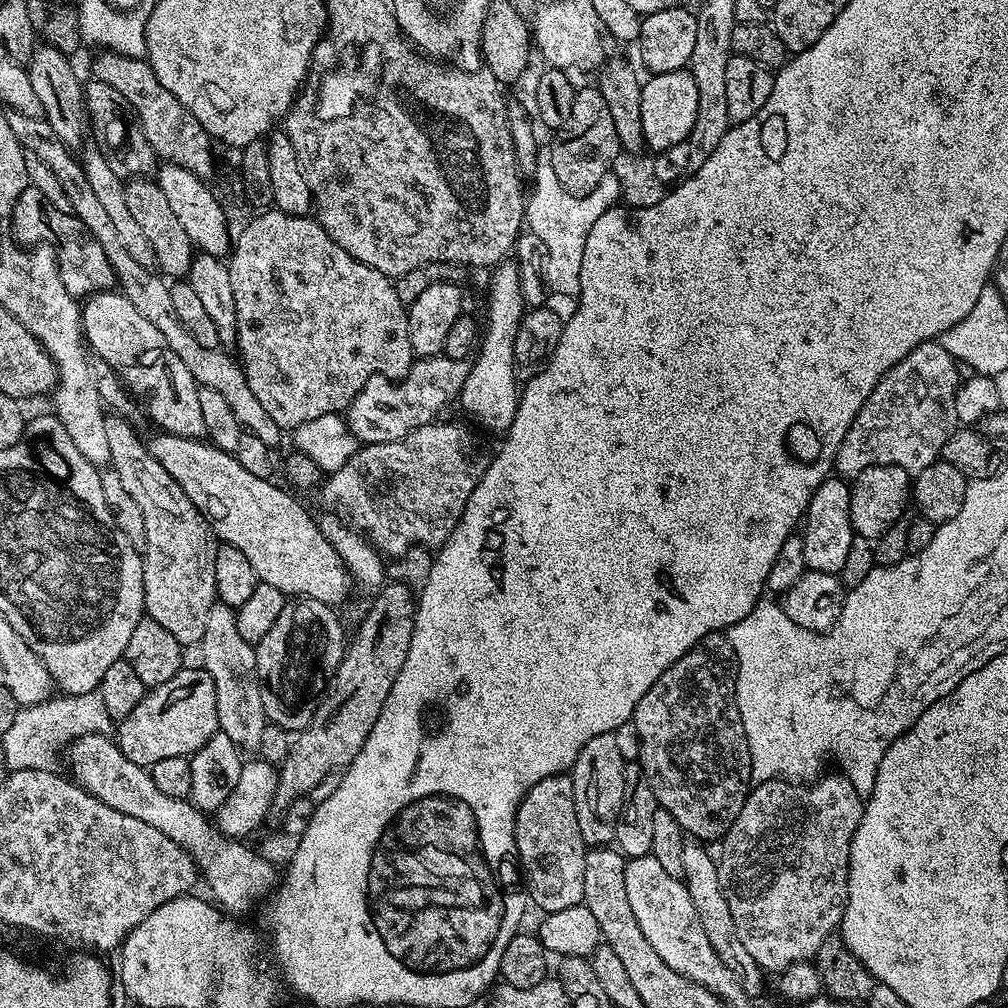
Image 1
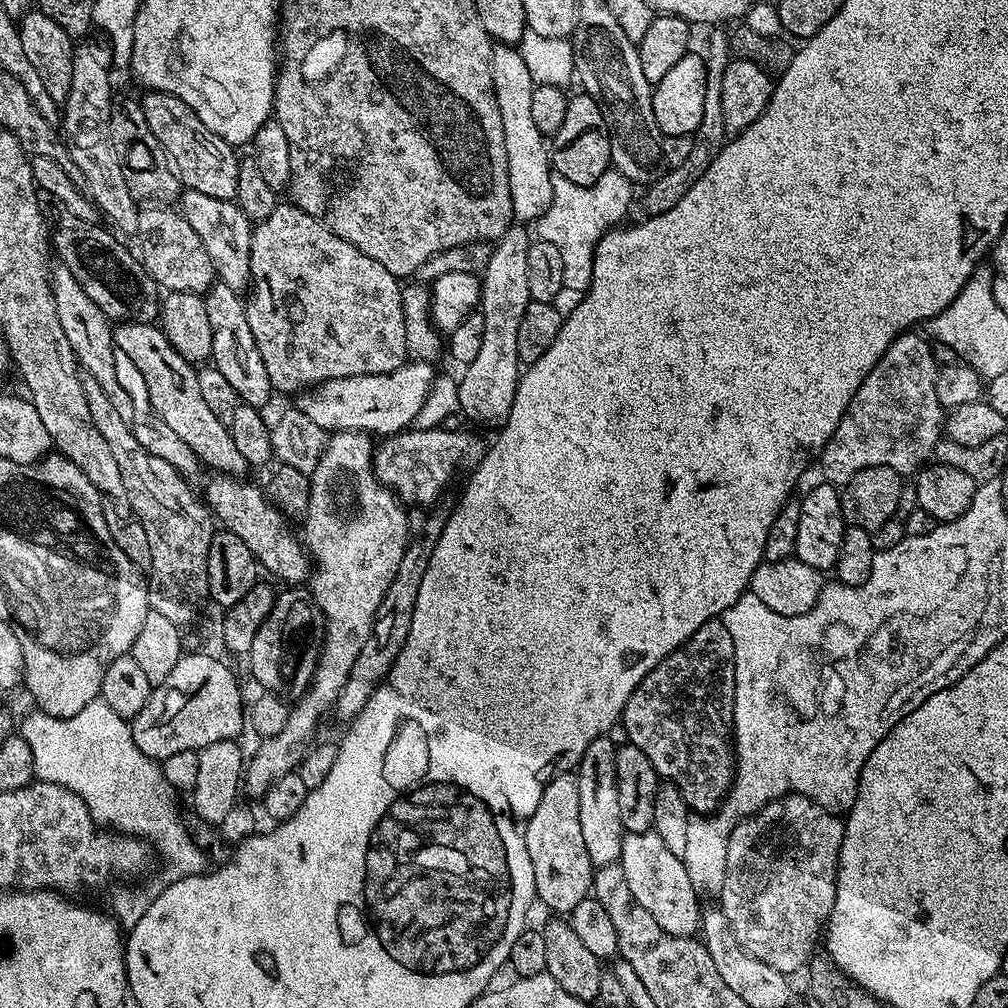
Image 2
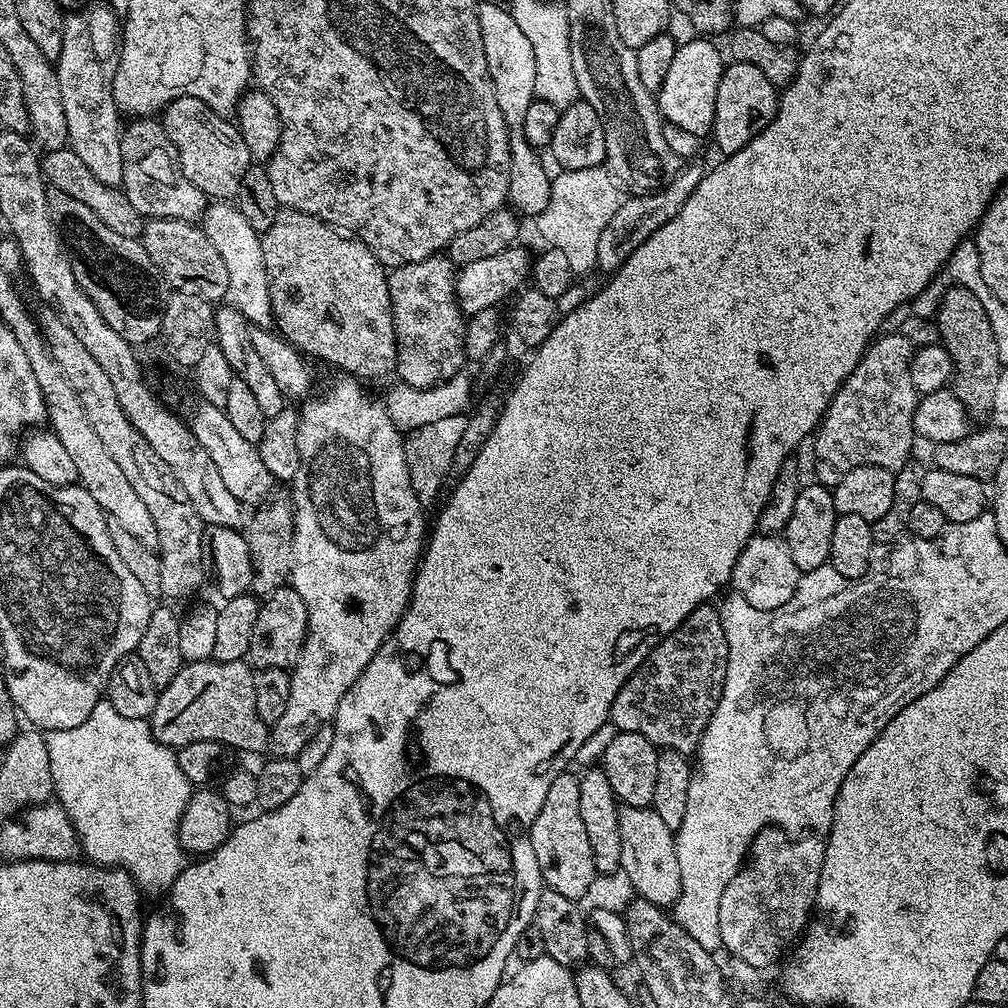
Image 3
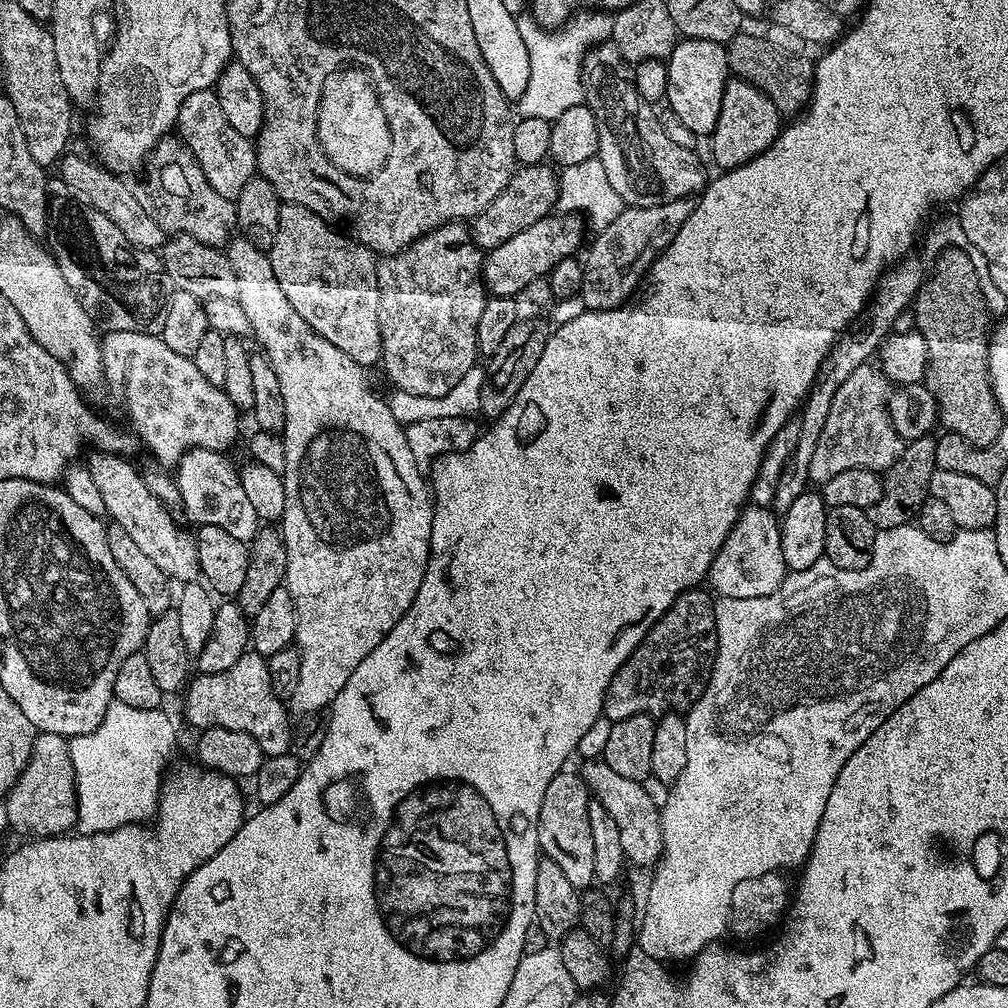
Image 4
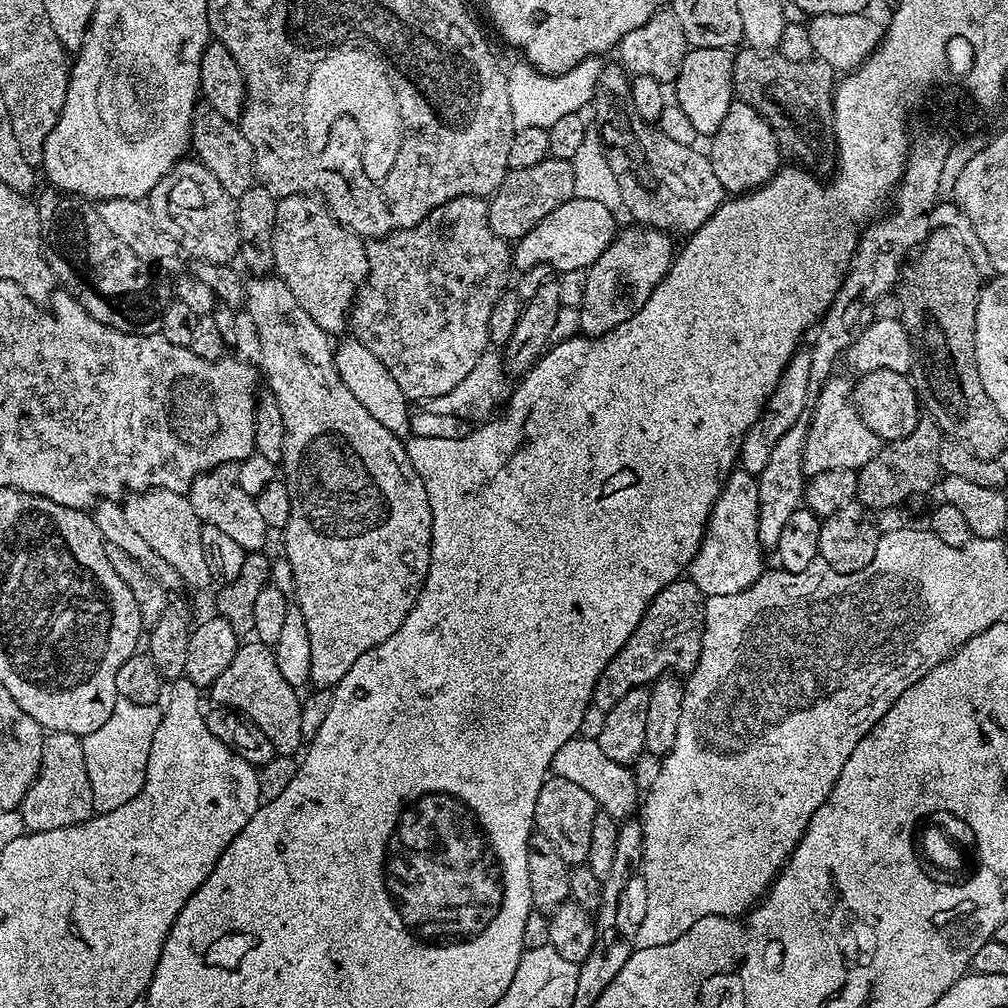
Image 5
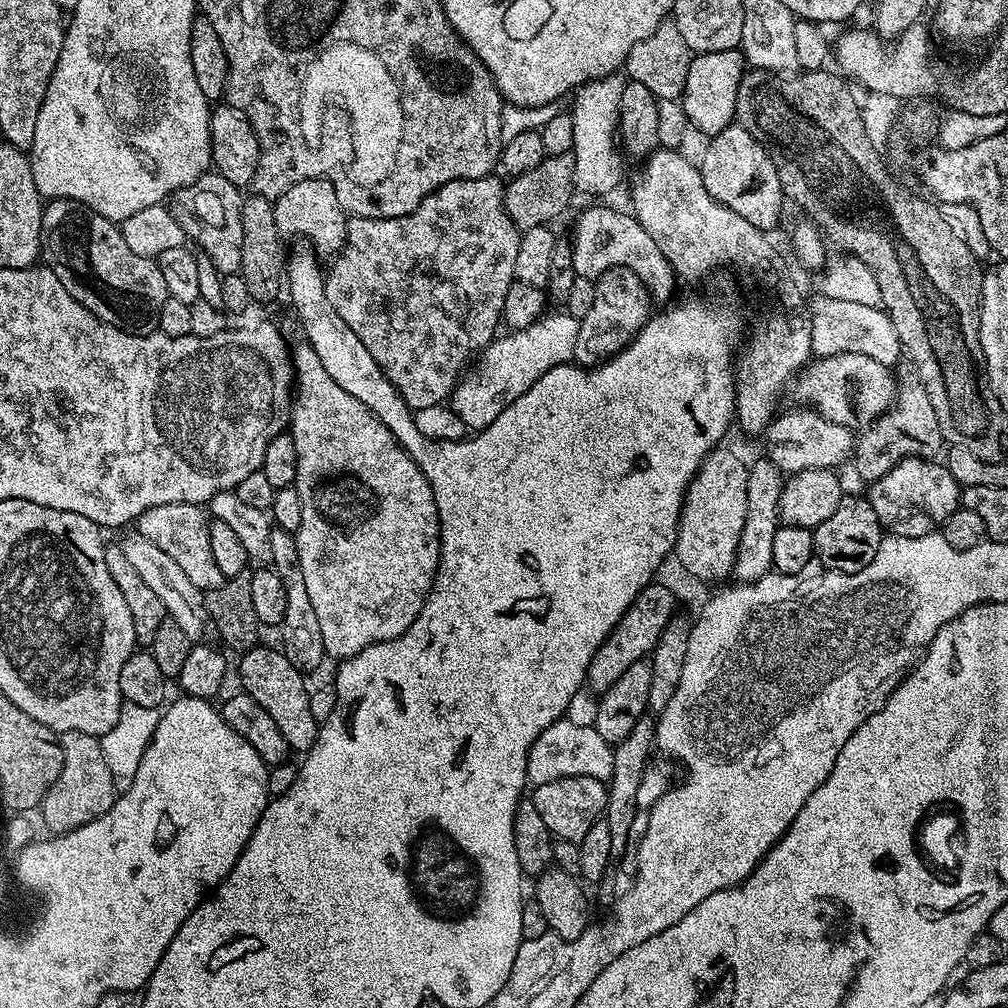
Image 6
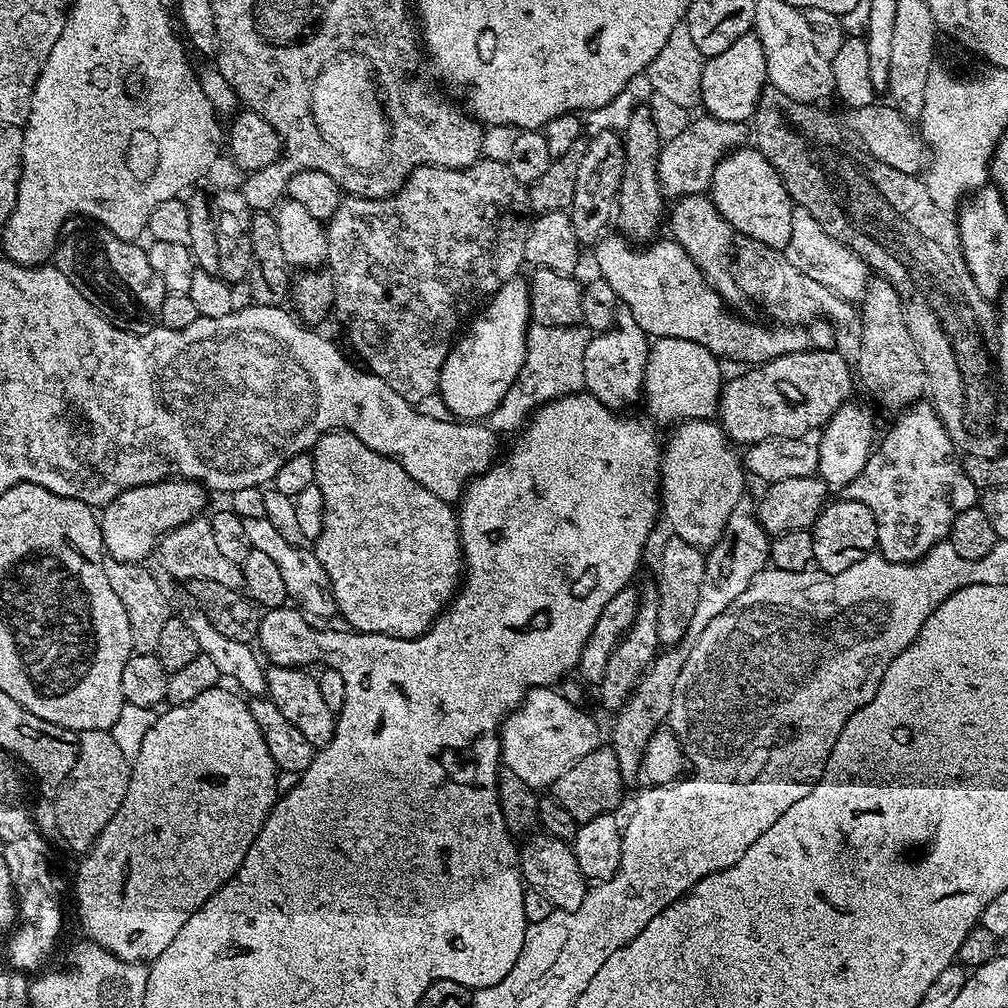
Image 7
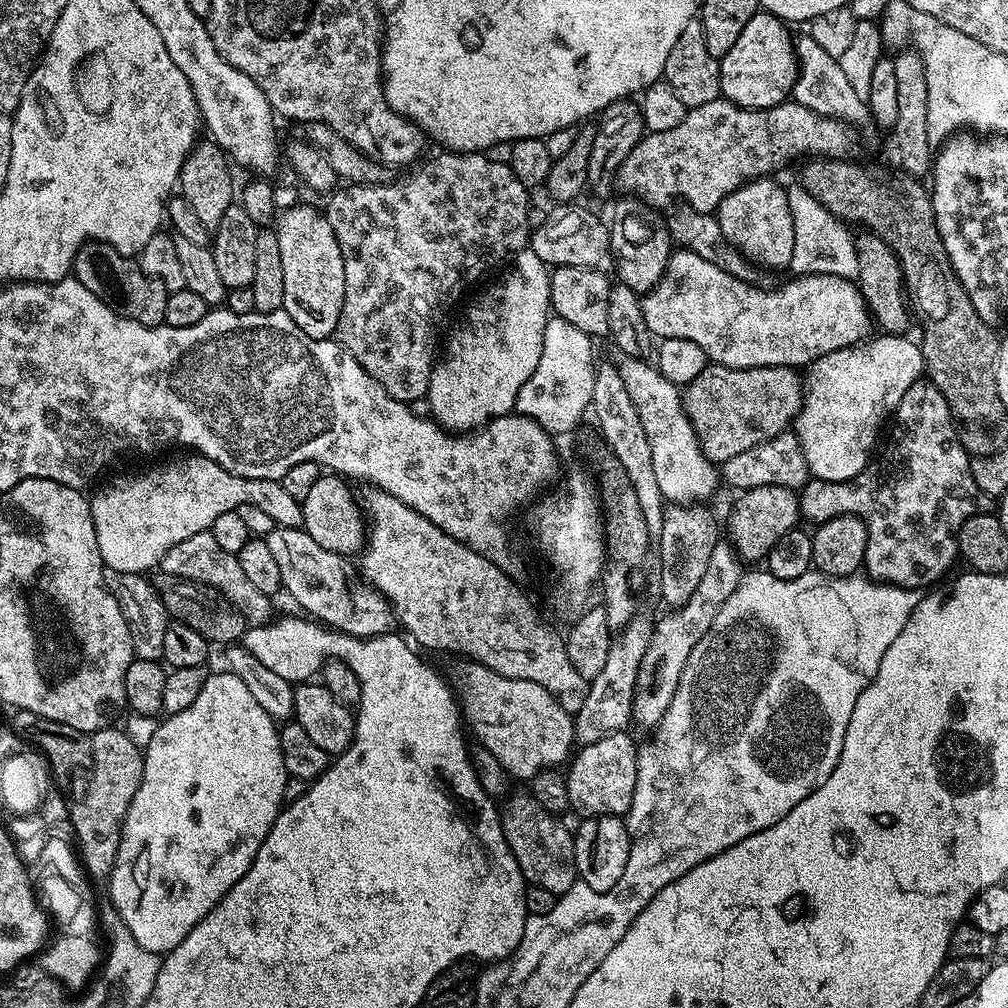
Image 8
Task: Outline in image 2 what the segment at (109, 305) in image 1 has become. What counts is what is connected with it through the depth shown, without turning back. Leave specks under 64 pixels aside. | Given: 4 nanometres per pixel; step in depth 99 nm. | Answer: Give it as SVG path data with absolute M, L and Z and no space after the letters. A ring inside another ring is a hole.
M120 322L115 325L114 337L115 347L122 353L123 359L125 356L136 367L137 374L144 379L148 400L152 403L153 410L160 415L157 416L159 423L178 434L178 438L182 438L182 442L186 442L186 446L194 450L201 465L208 467L209 464L213 473L247 477L250 467L234 443L229 425L223 424L218 414L214 414L214 410L210 410L210 406L206 406L206 401L202 398L196 377L197 369L187 364L182 354L172 349L163 331L152 322Z

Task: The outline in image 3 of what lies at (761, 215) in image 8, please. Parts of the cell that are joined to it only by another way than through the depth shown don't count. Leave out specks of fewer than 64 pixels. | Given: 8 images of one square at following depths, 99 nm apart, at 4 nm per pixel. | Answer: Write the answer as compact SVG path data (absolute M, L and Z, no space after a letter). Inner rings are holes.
M741 60L729 63L722 74L722 82L718 82L718 102L714 102L711 139L716 139L716 144L721 148L721 153L724 156L742 150L742 146L746 146L758 133L766 130L766 126L770 126L776 113L777 103L777 85L772 84L770 78L766 78L766 74L762 74L762 70L758 70L758 66L750 66L750 62L742 62Z

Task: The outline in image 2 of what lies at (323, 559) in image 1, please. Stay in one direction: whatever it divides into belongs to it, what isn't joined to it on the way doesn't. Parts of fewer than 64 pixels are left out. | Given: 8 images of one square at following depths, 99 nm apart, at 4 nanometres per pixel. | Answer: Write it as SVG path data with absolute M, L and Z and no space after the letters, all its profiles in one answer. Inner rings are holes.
M216 474L208 484L207 507L213 517L220 520L227 531L238 534L246 546L254 554L257 565L264 568L272 576L277 576L288 586L300 586L309 579L310 557L302 543L301 537L292 533L289 521L283 512L268 499L265 489L256 484L247 484L249 481L235 476Z

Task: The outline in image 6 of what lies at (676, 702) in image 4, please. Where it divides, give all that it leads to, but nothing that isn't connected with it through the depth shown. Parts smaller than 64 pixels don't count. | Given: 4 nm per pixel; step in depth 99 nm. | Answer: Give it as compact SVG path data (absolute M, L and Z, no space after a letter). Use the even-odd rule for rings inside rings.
M659 582L647 584L638 594L638 598L634 598L626 614L622 614L622 618L614 626L612 633L604 639L602 646L598 646L594 658L590 658L587 691L603 694L610 690L610 686L614 686L614 682L618 682L618 678L622 678L622 674L626 674L626 670L630 670L630 666L634 666L634 662L651 657L658 638L662 638L662 630L666 630L677 610L676 596L666 585Z

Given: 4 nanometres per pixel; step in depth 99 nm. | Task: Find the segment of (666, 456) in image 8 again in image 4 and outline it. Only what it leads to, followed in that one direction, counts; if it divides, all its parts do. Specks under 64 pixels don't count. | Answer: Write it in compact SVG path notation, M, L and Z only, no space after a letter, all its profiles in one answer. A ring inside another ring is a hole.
M749 503L740 511L738 522L730 530L726 542L722 542L708 571L707 583L712 583L711 591L717 597L745 600L774 594L785 575L780 520L777 513L772 508L759 508L757 504Z

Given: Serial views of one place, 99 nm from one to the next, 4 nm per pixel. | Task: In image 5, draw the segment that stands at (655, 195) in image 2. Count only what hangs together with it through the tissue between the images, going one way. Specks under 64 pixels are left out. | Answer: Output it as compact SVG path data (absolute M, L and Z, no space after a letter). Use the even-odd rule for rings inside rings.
M631 227L625 232L623 229L610 247L602 250L598 262L586 269L586 294L582 294L579 306L580 332L585 336L604 336L638 314L673 262L673 237L669 233L658 228Z

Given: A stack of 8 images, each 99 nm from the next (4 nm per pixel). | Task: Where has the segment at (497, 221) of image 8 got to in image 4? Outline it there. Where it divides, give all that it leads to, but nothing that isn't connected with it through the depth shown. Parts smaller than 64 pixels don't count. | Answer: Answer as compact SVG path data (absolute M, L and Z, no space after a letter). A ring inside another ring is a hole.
M460 222L435 228L401 252L384 256L377 263L382 369L389 381L400 380L404 390L408 388L406 394L424 392L422 398L442 398L440 392L450 394L463 375L476 366L479 357L478 322L486 299L481 272L481 249L473 243L469 229Z

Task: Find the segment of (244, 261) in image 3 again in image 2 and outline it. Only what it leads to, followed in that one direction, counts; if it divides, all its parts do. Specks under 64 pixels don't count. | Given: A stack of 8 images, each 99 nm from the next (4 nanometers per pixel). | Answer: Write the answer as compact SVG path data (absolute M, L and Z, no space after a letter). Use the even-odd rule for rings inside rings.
M185 191L178 201L179 211L183 212L186 222L194 226L194 234L202 238L202 246L206 246L206 254L210 254L210 262L214 262L219 283L230 286L230 290L243 293L249 287L250 274L250 242L253 225L239 204L230 200L209 198L207 194Z

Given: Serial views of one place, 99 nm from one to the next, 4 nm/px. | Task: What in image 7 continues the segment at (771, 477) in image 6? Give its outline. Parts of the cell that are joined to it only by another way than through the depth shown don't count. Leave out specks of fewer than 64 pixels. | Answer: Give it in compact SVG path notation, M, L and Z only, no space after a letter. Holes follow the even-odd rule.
M745 494L740 497L738 506L730 510L730 518L726 518L726 530L722 530L722 538L713 548L707 549L704 557L704 573L702 574L702 586L698 590L698 603L694 609L694 618L690 618L687 639L696 640L754 582L754 578L769 563L768 545L770 537L768 531L762 526L762 522L756 516L757 501L751 500L751 495Z

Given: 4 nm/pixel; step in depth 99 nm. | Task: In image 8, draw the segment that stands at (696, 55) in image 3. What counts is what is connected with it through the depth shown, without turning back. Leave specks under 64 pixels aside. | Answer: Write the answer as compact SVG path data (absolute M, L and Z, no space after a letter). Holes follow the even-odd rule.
M758 10L738 34L734 46L719 57L720 95L743 108L773 108L791 97L798 65L789 25L771 13Z

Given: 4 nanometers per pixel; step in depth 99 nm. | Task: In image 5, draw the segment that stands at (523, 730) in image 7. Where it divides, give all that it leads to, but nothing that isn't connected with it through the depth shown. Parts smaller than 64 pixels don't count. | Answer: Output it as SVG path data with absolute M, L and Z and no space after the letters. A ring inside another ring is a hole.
M577 738L566 742L566 746L562 746L558 754L554 754L550 769L551 775L567 778L569 782L582 786L582 790L587 790L590 798L594 798L597 809L610 814L617 822L629 819L638 808L638 792L636 796L636 780L632 777L632 771L627 764L610 762L610 758L602 754L602 746L598 746L595 738Z

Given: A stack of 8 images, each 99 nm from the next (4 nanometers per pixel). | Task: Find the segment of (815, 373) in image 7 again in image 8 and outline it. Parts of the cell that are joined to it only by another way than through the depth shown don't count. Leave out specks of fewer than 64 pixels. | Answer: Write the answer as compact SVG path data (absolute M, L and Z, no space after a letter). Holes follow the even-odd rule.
M709 363L698 378L683 385L684 412L696 431L706 458L722 466L730 458L780 436L793 427L806 391L801 373L786 366L727 368Z

